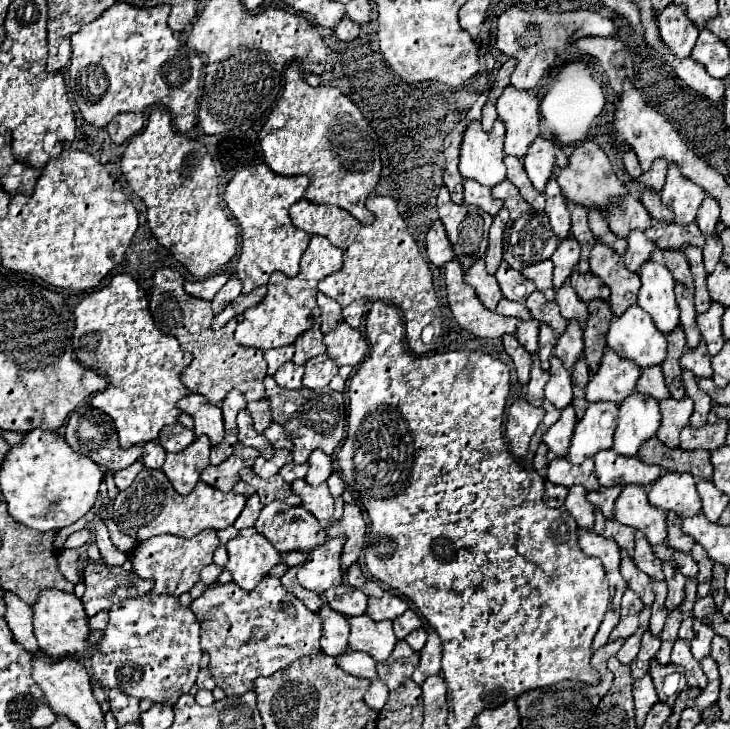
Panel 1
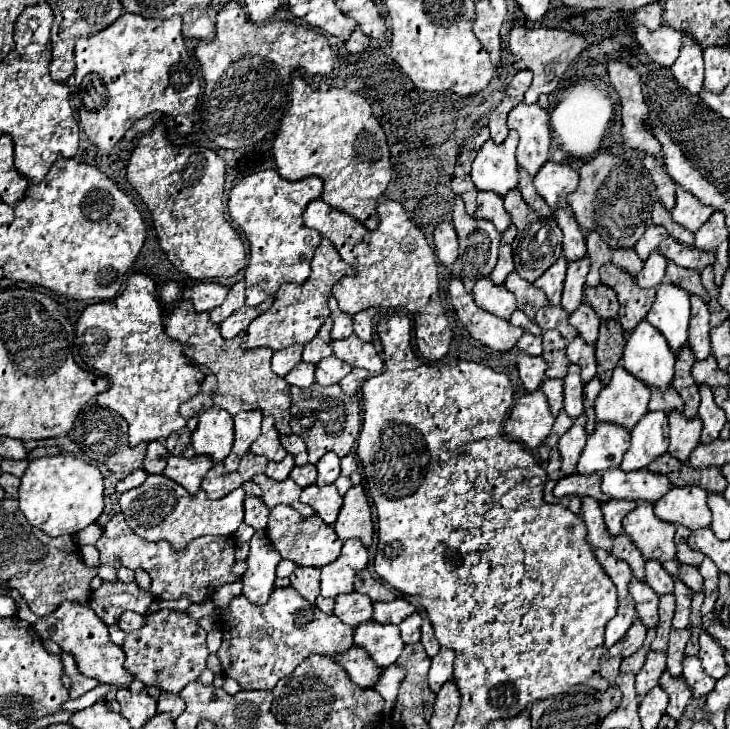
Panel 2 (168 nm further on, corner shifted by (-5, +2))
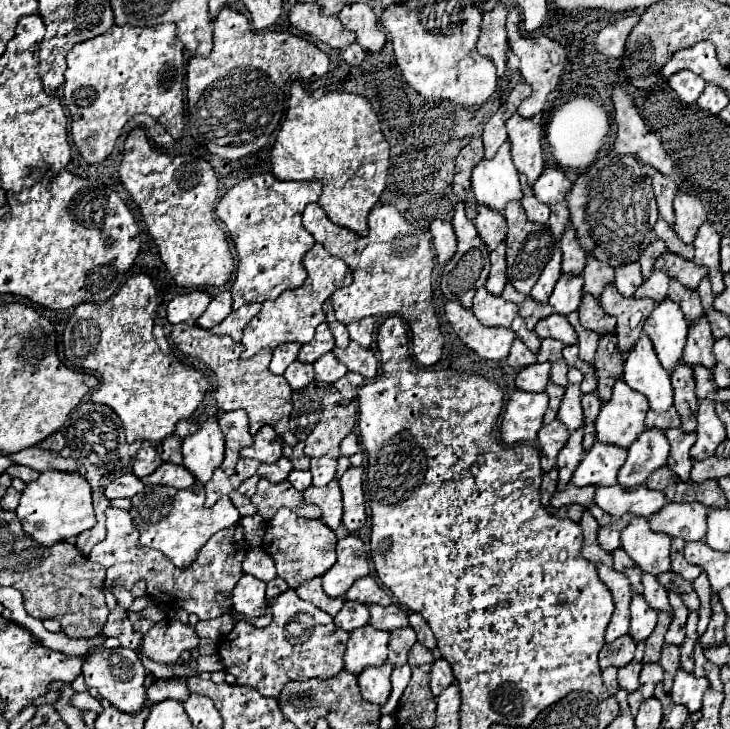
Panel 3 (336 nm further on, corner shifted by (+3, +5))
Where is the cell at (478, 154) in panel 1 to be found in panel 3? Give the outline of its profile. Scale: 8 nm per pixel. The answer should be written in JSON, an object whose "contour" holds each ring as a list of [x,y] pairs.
{"contour":[[[504,143],[494,159],[482,159],[478,167],[474,167],[472,189],[480,205],[498,213],[502,213],[510,201],[522,199],[518,171],[510,157],[510,143]]]}

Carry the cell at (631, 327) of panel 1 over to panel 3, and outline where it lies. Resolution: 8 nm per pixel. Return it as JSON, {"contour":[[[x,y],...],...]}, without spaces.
{"contour":[[[642,335],[628,353],[622,379],[630,389],[642,393],[648,399],[652,411],[664,413],[672,407],[674,393],[670,377],[666,371],[662,371],[662,365],[654,355],[654,347],[650,347],[650,339],[646,339],[646,335]]]}

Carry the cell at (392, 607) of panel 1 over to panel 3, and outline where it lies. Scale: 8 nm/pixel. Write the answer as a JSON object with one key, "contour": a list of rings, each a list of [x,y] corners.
{"contour":[[[374,605],[370,607],[370,625],[382,631],[402,629],[402,627],[408,627],[408,615],[396,605],[388,605],[388,607]]]}

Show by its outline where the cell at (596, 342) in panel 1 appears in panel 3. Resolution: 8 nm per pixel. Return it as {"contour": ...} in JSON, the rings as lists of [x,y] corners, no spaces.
{"contour":[[[614,333],[600,337],[600,345],[598,345],[596,359],[594,359],[594,369],[598,377],[598,397],[606,403],[612,397],[614,383],[622,377],[622,371],[624,371],[624,357],[618,351]]]}

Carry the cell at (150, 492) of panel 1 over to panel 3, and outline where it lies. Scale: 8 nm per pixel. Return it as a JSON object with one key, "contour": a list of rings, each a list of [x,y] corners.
{"contour":[[[198,481],[188,489],[172,489],[164,485],[144,487],[144,493],[136,495],[132,503],[134,507],[130,509],[130,513],[140,531],[140,543],[162,551],[180,569],[188,569],[196,561],[198,551],[214,533],[236,525],[240,519],[238,509],[230,503],[228,497],[222,497],[212,509],[206,509],[204,485]]]}

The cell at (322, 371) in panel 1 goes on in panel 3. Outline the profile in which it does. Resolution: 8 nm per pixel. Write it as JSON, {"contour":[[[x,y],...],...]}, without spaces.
{"contour":[[[332,353],[322,355],[314,363],[314,371],[316,371],[316,381],[322,381],[322,383],[336,383],[340,377],[348,373],[346,365],[342,365]]]}

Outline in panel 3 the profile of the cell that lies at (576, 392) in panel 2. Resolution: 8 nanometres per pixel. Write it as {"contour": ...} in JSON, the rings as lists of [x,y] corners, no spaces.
{"contour":[[[570,369],[568,371],[568,387],[566,387],[566,395],[562,399],[562,405],[558,409],[558,421],[564,423],[564,427],[572,433],[580,427],[584,427],[584,415],[582,415],[582,391],[580,391],[580,383],[582,383],[582,373],[578,369]]]}

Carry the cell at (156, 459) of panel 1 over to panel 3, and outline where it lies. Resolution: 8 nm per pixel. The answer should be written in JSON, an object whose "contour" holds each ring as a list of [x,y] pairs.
{"contour":[[[144,441],[138,455],[136,455],[136,461],[132,465],[132,473],[142,479],[146,475],[152,475],[160,465],[162,465],[162,459],[160,459],[156,447],[152,443]]]}

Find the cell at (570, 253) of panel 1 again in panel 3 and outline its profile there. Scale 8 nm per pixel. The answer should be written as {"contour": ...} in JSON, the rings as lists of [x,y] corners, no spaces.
{"contour":[[[562,275],[558,279],[548,303],[554,307],[556,313],[570,315],[572,311],[578,309],[580,301],[582,301],[582,295],[584,295],[582,285],[584,285],[584,279],[580,275]]]}

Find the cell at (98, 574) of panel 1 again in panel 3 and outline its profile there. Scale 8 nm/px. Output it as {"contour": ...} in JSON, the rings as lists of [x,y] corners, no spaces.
{"contour":[[[116,607],[108,615],[108,621],[106,621],[102,633],[106,637],[118,637],[122,647],[128,647],[128,649],[134,649],[134,651],[138,651],[138,647],[142,645],[142,635],[138,635],[134,631],[132,623],[128,621],[128,611],[124,611],[122,607]]]}

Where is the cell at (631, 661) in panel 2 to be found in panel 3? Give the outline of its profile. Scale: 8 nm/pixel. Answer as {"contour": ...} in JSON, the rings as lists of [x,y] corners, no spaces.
{"contour":[[[638,643],[636,645],[636,657],[634,657],[634,661],[628,663],[626,667],[618,669],[618,683],[628,693],[638,689],[638,677],[640,677],[640,669],[642,669],[642,655],[644,655],[644,643]]]}

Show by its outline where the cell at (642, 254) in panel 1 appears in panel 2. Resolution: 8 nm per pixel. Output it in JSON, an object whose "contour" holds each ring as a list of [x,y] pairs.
{"contour":[[[658,250],[650,252],[648,260],[644,262],[644,268],[638,272],[636,282],[642,288],[656,288],[658,282],[664,282],[664,272],[666,272],[666,256],[662,256]]]}

